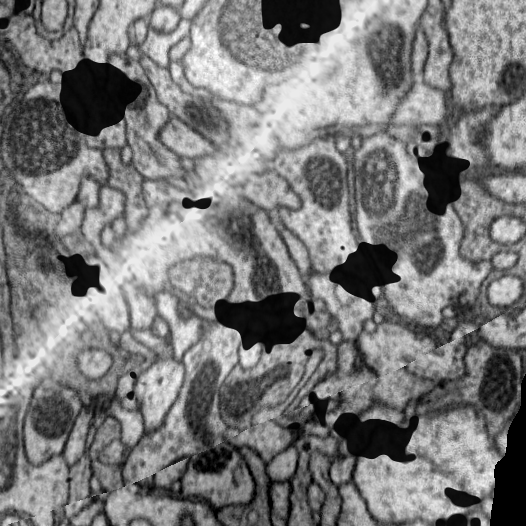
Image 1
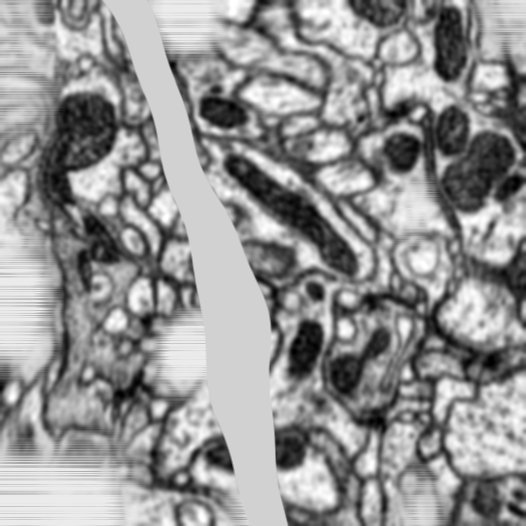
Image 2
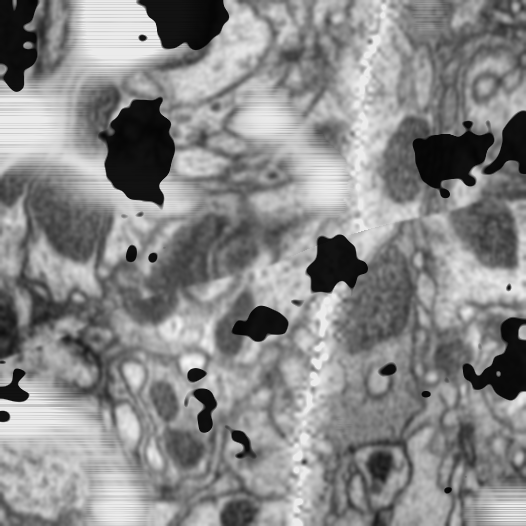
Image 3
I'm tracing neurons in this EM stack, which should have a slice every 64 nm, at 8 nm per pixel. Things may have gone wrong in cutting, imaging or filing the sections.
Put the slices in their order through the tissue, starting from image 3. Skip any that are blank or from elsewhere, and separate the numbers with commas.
3, 2, 1

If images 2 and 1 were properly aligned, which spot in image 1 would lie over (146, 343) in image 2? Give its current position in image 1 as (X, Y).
(124, 359)

